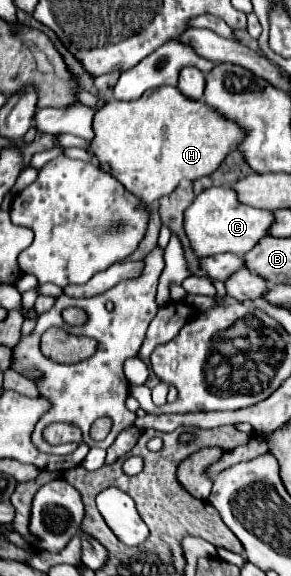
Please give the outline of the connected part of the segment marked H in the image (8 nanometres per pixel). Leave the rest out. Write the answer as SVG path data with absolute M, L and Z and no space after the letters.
M167 85L147 91L141 99L135 101L109 101L103 109L97 111L93 129L95 139L91 141L91 153L99 159L107 173L125 185L125 189L141 197L145 207L151 207L159 197L169 195L183 179L195 181L199 177L211 175L247 135L247 131L235 121L229 121L203 101L189 101L177 87Z

